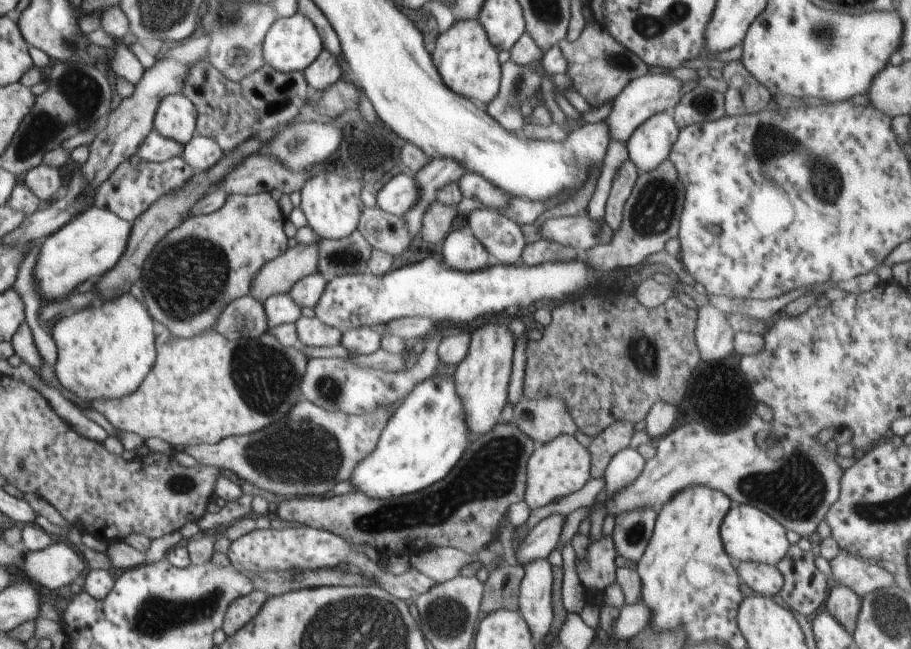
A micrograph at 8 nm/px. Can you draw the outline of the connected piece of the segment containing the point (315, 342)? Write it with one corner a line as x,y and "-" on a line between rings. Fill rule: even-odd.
301,317
295,324
298,340
304,347
333,347
342,342
343,333
338,328
323,324
318,318

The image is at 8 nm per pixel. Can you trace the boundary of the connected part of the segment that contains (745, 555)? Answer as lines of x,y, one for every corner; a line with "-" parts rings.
732,504
720,526
720,536
722,536
724,550
728,552
728,556
735,564
749,561
777,566
791,546
786,528
776,518
749,505

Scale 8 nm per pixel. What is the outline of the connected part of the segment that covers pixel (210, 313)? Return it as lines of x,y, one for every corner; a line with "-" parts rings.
265,191
252,195
230,194
222,208
210,214
189,216
180,226
167,232
166,236
158,241
143,264
140,284
150,316
162,322
175,337
185,339
214,328
220,312
229,306
230,302
248,295
250,284
258,270
266,262
286,252
289,247
288,236
284,231
286,219
278,202

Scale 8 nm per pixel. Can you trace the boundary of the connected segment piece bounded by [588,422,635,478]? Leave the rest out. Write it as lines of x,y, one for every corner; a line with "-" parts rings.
616,422
607,427
590,444
590,476
600,478
605,475
606,468
612,458
630,444
635,433
632,422

